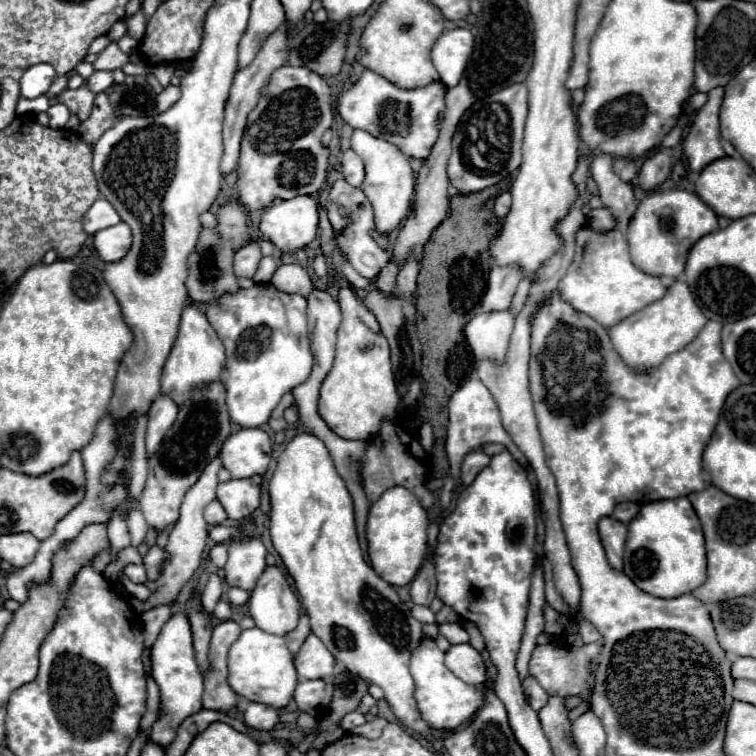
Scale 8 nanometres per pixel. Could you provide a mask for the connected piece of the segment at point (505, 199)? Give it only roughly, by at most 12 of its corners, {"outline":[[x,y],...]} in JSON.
{"outline":[[502,193],[494,207],[500,219],[508,215],[512,199],[510,193]]}

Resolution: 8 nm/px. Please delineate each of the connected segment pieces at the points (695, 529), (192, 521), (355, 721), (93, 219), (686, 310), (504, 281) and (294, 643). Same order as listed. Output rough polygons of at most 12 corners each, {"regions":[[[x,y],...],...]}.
{"regions":[[[686,497],[652,501],[628,525],[624,573],[654,597],[707,578]],[[220,457],[212,459],[180,505],[144,613],[172,603],[198,569],[208,523],[202,513],[216,499]],[[358,711],[346,713],[338,727],[350,733],[366,723]],[[96,199],[82,219],[86,233],[94,235],[120,223],[108,199]],[[676,279],[662,299],[612,325],[636,369],[684,349],[708,319]],[[492,265],[482,311],[508,309],[524,273]],[[308,617],[300,623],[292,633],[284,635],[292,655],[298,653],[310,631]]]}

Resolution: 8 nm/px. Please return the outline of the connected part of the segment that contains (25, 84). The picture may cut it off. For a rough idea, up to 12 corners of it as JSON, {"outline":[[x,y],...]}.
{"outline":[[32,65],[20,79],[20,93],[36,99],[50,89],[56,71]]}

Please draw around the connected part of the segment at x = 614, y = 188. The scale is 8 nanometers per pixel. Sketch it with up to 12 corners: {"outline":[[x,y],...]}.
{"outline":[[598,153],[590,173],[602,203],[626,227],[636,209],[632,185],[612,169],[614,157]]}

